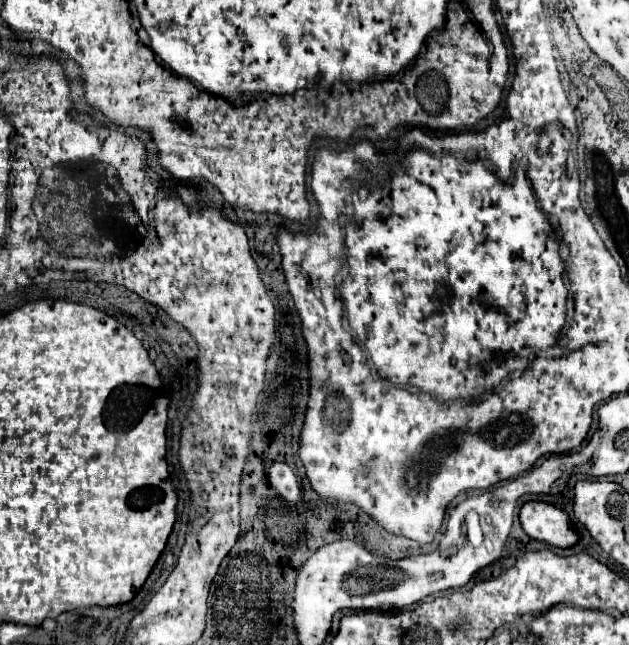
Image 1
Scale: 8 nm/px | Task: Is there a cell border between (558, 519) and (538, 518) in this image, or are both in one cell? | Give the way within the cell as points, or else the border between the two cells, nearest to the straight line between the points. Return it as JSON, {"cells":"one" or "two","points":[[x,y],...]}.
{"cells":"one","points":[[540,517]]}

